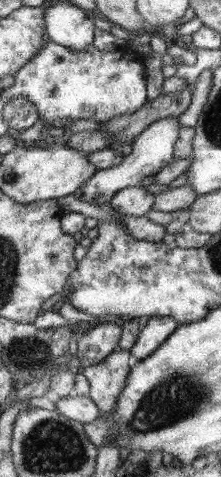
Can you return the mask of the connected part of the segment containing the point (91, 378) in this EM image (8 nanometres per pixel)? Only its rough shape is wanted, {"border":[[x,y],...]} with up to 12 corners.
{"border":[[117,349],[103,361],[81,368],[87,395],[103,419],[130,373],[129,354]]}

